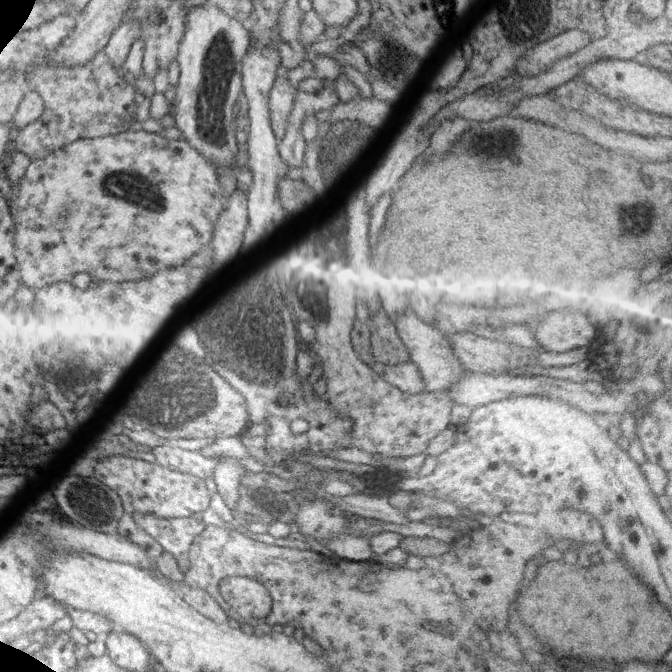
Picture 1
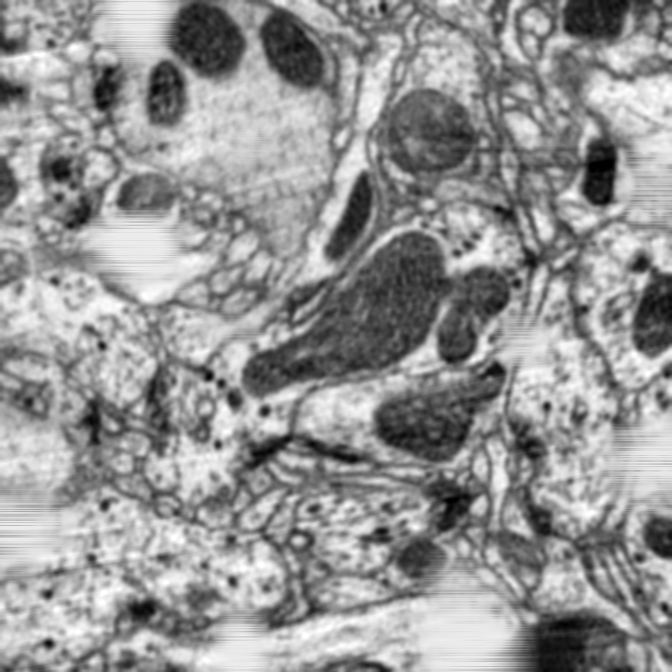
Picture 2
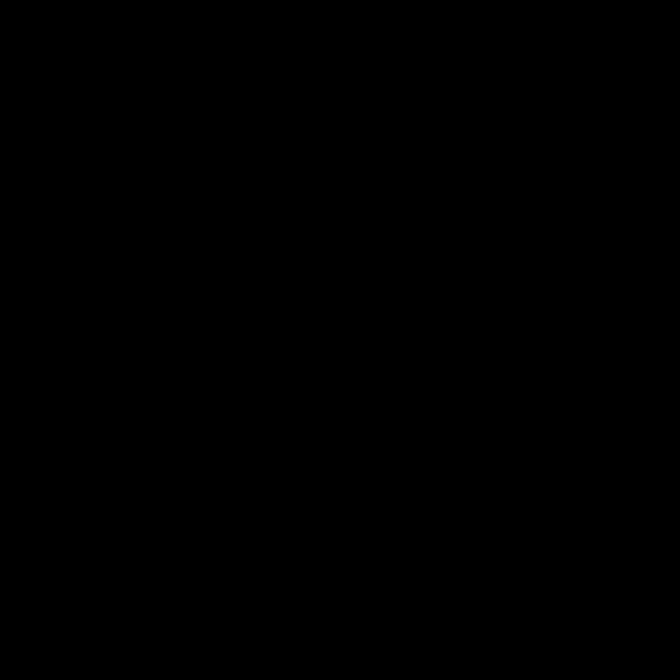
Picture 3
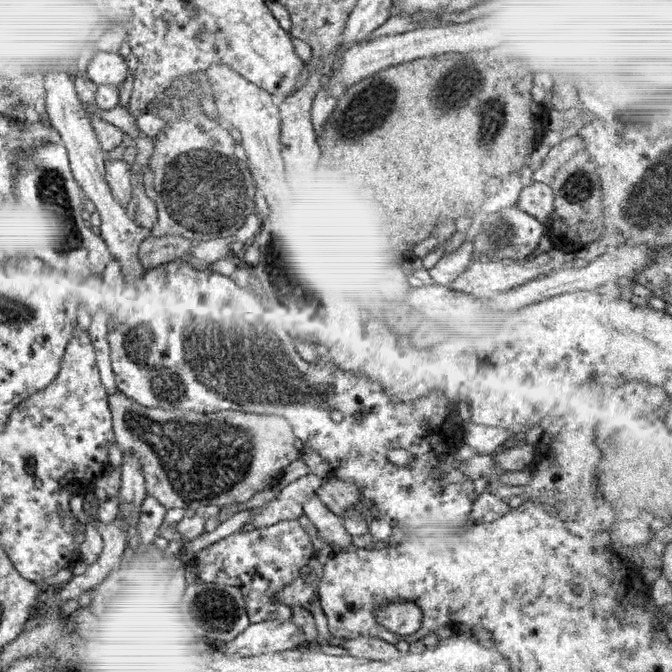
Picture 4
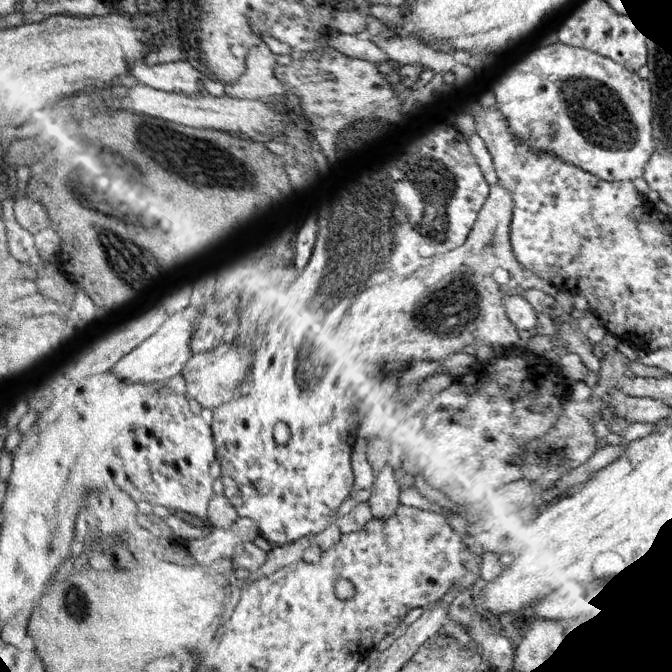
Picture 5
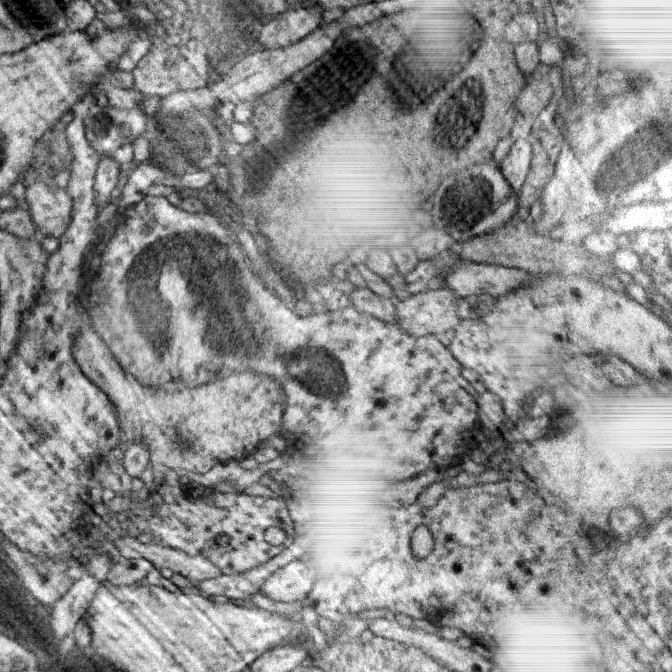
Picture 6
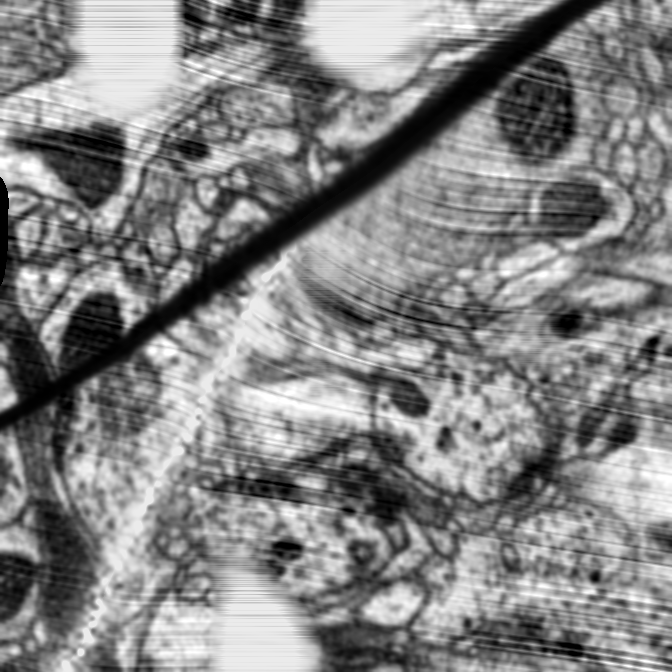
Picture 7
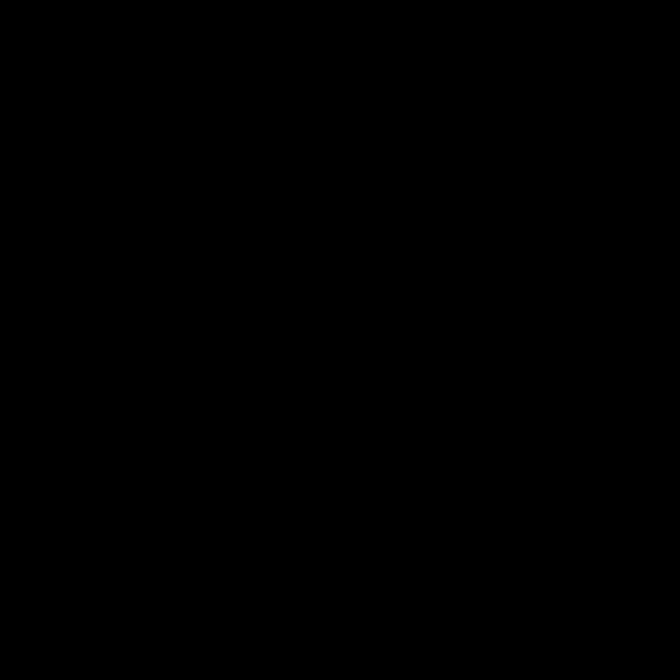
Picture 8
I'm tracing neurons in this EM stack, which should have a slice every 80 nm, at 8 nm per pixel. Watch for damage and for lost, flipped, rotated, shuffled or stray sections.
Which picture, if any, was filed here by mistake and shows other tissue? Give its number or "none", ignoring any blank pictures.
none

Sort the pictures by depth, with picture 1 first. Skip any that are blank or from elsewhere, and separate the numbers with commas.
1, 4, 2, 5, 6, 7

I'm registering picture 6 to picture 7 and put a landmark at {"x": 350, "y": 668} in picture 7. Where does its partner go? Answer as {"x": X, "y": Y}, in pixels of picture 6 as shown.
{"x": 268, "y": 640}

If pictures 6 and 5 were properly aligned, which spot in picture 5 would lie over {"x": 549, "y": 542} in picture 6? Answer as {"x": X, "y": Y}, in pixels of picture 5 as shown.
{"x": 240, "y": 659}

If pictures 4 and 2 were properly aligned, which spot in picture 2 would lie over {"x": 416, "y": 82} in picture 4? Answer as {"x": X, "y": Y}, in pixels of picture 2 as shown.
{"x": 243, "y": 26}

